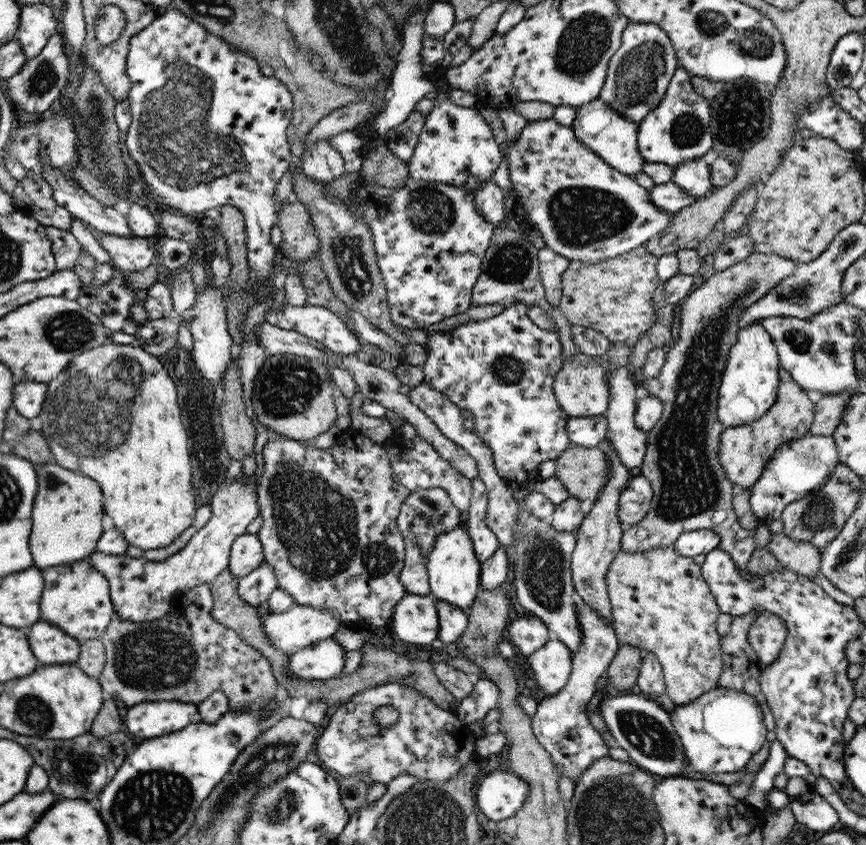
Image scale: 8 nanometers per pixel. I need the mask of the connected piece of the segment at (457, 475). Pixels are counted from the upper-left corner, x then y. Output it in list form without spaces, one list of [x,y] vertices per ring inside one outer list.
[[[395,430],[382,444],[389,457],[389,466],[392,468],[394,480],[408,488],[411,493],[417,492],[419,489],[443,489],[448,494],[452,505],[460,510],[462,515],[465,515],[470,507],[473,494],[471,480],[453,468],[448,460],[440,457],[433,445],[425,442],[420,436],[416,435],[415,438],[405,440],[397,431]]]

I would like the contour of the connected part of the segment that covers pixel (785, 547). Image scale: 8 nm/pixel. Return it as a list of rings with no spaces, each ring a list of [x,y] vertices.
[[[786,533],[771,536],[767,549],[787,570],[802,574],[812,581],[821,566],[821,553],[818,547],[798,538],[790,538]]]

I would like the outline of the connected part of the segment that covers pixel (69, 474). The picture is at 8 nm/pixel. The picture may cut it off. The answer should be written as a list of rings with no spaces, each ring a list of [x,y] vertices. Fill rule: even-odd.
[[[41,464],[35,467],[40,472],[40,496],[36,496],[36,528],[32,528],[32,552],[36,552],[36,566],[44,570],[46,566],[58,568],[62,565],[76,563],[80,560],[89,559],[94,554],[102,528],[102,490],[99,482],[82,472],[72,471],[57,464]]]

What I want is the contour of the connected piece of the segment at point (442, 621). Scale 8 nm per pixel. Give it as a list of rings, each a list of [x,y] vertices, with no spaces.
[[[436,600],[436,608],[439,616],[440,631],[438,631],[438,644],[450,644],[456,642],[464,634],[468,626],[467,613],[452,604]]]

